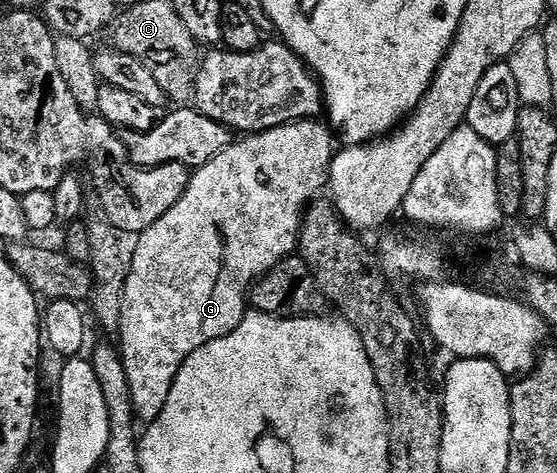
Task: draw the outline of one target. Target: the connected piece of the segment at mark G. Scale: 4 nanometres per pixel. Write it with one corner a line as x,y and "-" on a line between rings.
308,119
293,121
289,125
278,125
260,133
243,135
232,140
225,151
221,151
213,159
209,159
209,163
205,163
190,174
187,189
177,199
177,203
173,203
173,207
169,207
165,215
161,215
145,232
141,233
137,251
132,252
132,265
125,279
123,302
120,307
121,319
117,332
118,339
123,340
123,345
121,344
123,366
125,375
129,379
131,402
140,422
150,422
163,410
165,399
169,397
175,377
179,374
179,368
183,366
185,359
189,359
189,355
193,355
193,351
197,351
205,343
213,343
213,339
221,339
229,335
239,326
244,313
249,309
247,296
252,282
264,276
268,271
282,266
286,262
283,260
290,253
296,252
299,244
299,228
303,225
303,214
307,206
320,196
319,188
322,190
327,184
327,170
331,168
333,156
331,137
333,138
332,130
322,120

